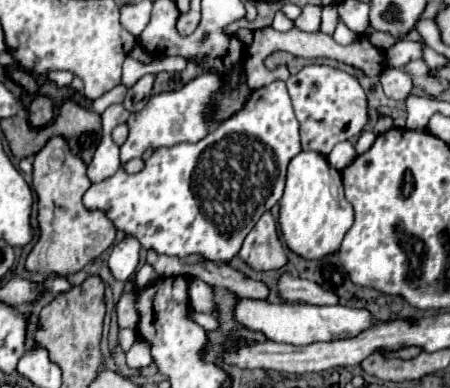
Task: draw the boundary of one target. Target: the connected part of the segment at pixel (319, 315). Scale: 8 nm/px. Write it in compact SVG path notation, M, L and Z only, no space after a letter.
M244 298L236 306L236 318L248 330L262 332L268 340L288 342L296 346L312 342L334 342L344 338L354 338L356 334L374 326L372 314L366 308L348 308L342 304L334 306L312 306L312 304L268 304L264 300Z

